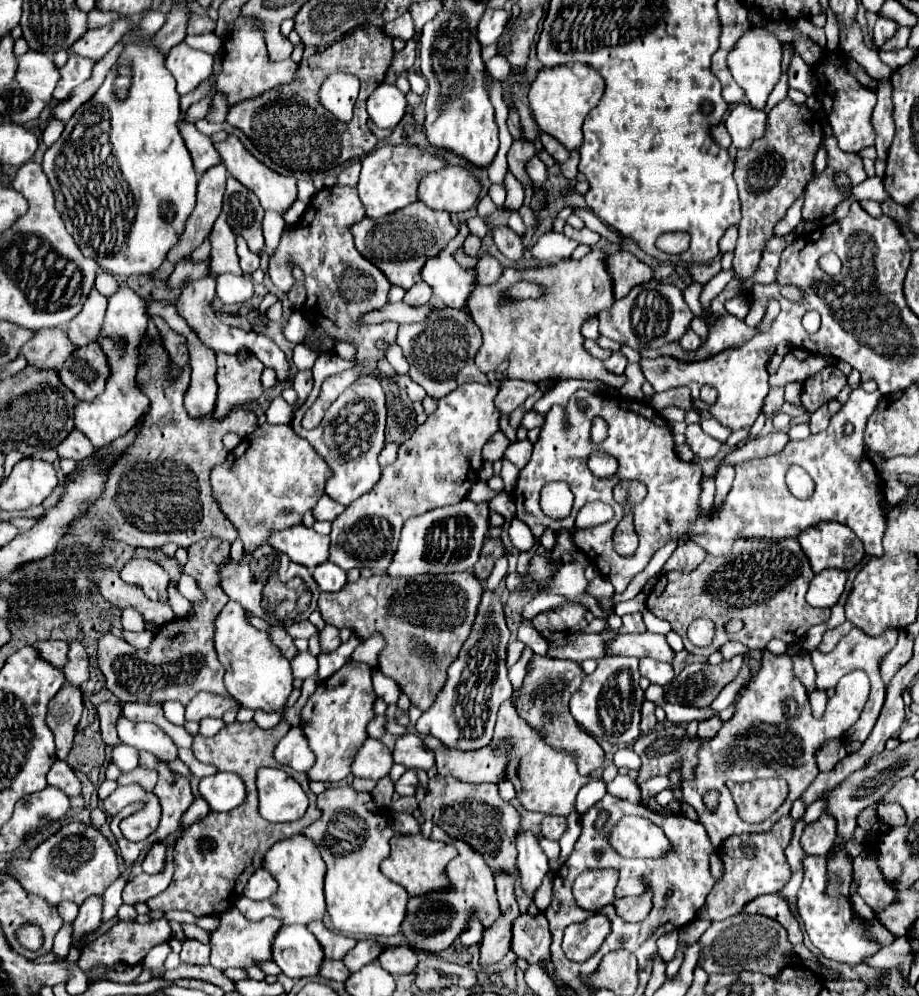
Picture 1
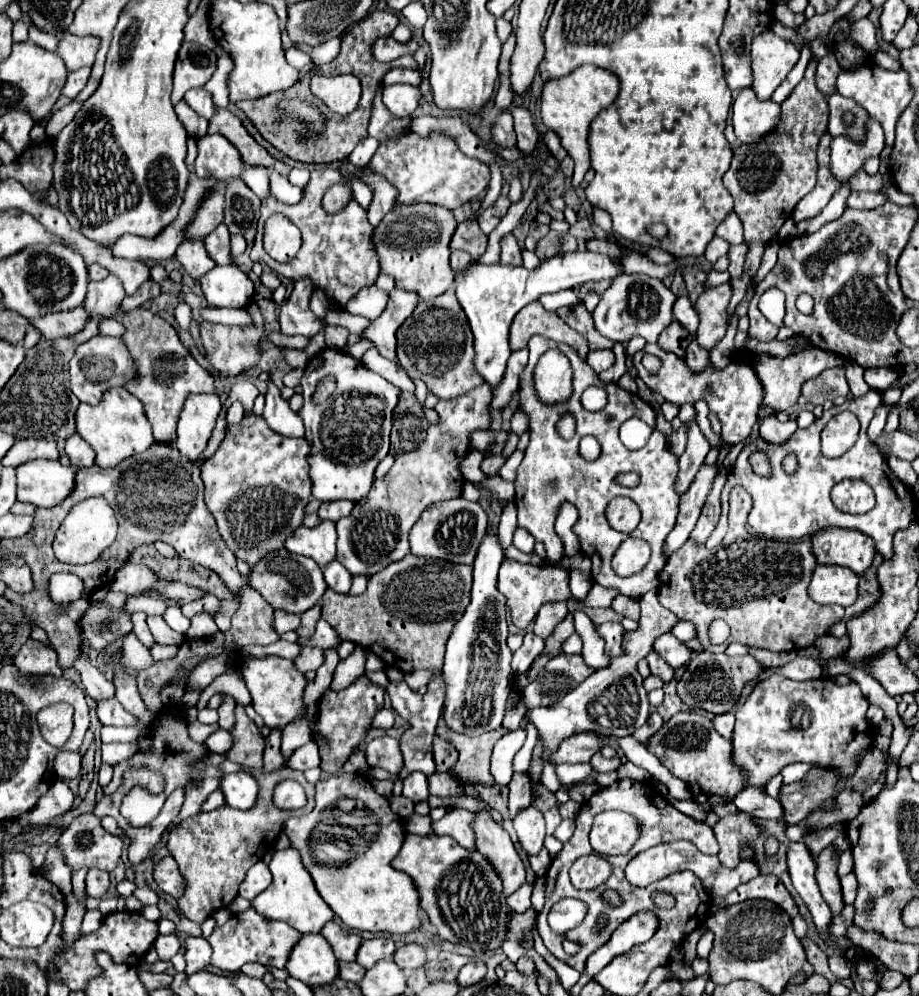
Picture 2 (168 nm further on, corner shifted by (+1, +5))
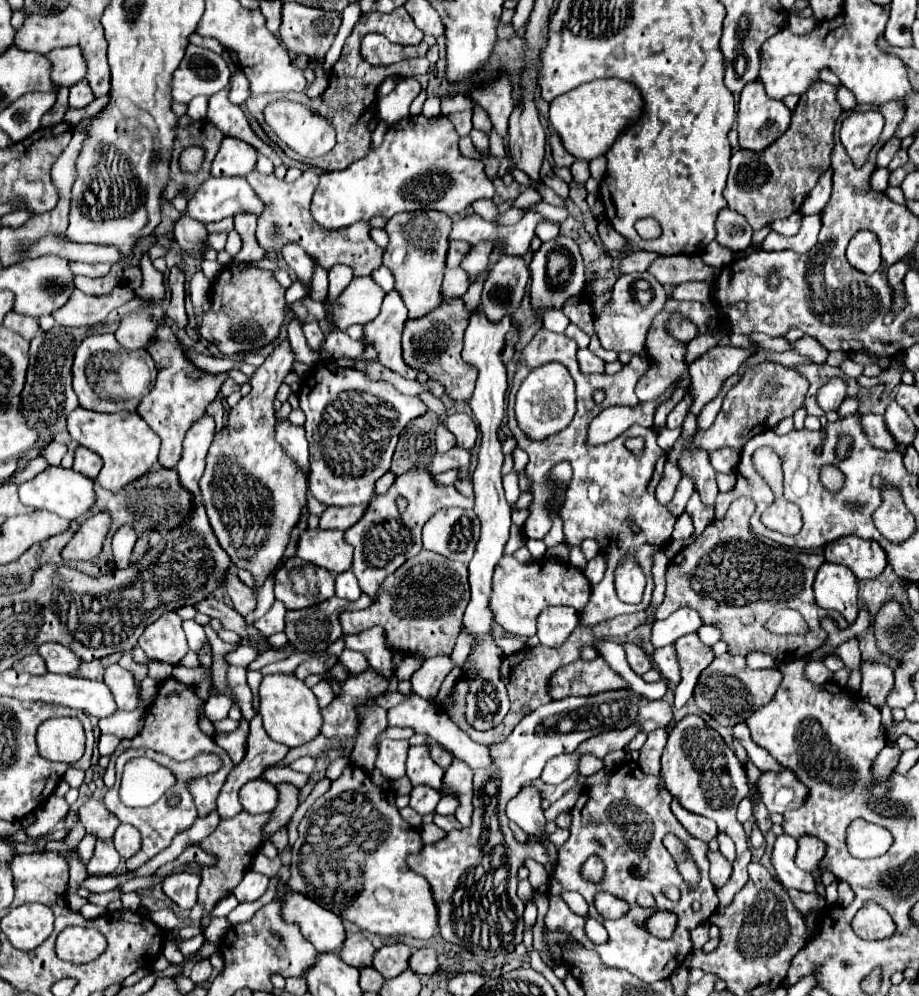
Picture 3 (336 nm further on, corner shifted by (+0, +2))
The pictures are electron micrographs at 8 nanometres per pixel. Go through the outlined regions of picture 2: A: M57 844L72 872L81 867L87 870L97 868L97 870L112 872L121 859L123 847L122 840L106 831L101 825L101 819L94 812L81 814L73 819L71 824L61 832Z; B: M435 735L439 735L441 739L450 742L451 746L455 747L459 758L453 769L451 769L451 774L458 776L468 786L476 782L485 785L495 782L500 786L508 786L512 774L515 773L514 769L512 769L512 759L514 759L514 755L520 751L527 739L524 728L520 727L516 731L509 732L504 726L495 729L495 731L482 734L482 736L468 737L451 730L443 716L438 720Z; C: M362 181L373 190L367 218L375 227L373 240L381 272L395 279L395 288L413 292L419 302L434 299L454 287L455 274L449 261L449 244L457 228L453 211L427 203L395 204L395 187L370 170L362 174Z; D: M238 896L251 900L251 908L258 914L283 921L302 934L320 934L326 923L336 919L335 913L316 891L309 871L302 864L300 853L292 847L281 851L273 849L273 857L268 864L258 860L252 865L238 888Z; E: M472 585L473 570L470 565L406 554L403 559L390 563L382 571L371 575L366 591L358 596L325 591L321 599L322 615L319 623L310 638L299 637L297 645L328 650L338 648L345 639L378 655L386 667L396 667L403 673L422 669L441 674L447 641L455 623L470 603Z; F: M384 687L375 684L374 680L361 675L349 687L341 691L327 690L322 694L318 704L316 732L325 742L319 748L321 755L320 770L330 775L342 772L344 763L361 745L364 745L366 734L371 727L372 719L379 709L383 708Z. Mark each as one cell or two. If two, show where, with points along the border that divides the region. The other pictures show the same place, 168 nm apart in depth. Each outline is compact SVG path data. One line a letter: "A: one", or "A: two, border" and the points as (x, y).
A: one
B: two, border (508, 733), (504, 734), (491, 749), (488, 770), (493, 781)
C: two, border (395, 204), (384, 216), (375, 228)
D: two, border (268, 864), (267, 869), (272, 880), (263, 891), (251, 900)
E: two, border (321, 619), (323, 618), (342, 639)
F: one

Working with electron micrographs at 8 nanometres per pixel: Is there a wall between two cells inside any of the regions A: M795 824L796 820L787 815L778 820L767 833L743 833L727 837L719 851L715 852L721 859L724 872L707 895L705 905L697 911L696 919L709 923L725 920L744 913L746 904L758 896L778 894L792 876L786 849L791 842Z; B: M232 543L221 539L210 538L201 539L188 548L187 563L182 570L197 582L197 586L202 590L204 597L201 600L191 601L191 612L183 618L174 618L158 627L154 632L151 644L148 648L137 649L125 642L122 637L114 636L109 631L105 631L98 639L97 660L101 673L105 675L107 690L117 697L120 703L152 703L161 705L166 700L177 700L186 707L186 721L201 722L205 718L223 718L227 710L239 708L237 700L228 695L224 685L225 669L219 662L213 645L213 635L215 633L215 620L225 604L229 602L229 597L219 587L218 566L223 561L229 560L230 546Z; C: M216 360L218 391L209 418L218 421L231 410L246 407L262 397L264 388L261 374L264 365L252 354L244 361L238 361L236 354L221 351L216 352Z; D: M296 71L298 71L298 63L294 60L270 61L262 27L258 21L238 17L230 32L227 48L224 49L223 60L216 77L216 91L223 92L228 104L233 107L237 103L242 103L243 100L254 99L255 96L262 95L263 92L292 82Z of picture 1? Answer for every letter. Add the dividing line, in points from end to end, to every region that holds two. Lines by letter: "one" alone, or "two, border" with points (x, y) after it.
A: one
B: two, border (227, 695), (201, 690), (186, 706)
C: one
D: one

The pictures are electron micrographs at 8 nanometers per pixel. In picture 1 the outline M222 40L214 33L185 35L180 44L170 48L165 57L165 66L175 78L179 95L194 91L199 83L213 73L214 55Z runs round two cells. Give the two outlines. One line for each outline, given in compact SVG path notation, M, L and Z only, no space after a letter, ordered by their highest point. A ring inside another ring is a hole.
M214 33L199 34L199 35L185 35L183 42L187 46L203 50L211 55L215 55L219 47L222 47L222 40Z
M185 42L170 48L165 57L165 66L175 78L179 95L187 95L208 79L213 73L214 63L214 55L189 47Z

